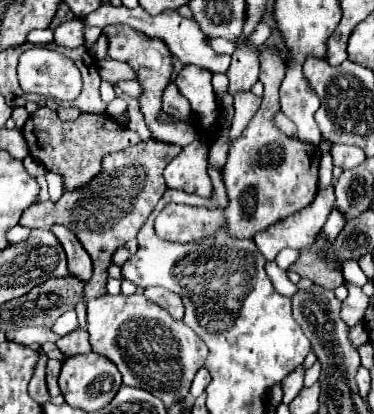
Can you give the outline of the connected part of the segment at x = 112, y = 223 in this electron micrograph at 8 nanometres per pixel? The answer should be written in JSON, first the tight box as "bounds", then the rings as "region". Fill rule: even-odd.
{"bounds":[19,138,183,328],"region":[[[149,138],[127,150],[107,154],[101,160],[101,172],[87,186],[65,192],[57,202],[51,202],[51,200],[35,202],[23,212],[19,220],[19,224],[23,226],[51,230],[51,226],[61,224],[69,228],[93,260],[93,276],[83,288],[83,296],[75,306],[79,328],[85,328],[87,302],[91,298],[99,298],[107,294],[105,290],[105,284],[109,278],[107,268],[111,266],[113,252],[121,248],[127,240],[133,240],[139,234],[141,226],[145,224],[151,210],[155,208],[155,204],[159,202],[159,198],[167,188],[163,182],[163,170],[181,150],[183,150],[181,146],[165,144],[161,140]]]}

